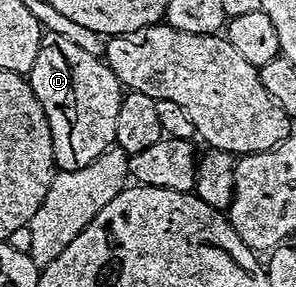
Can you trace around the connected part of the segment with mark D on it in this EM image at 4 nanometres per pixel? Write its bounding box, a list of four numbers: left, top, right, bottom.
[26,33,122,171]

